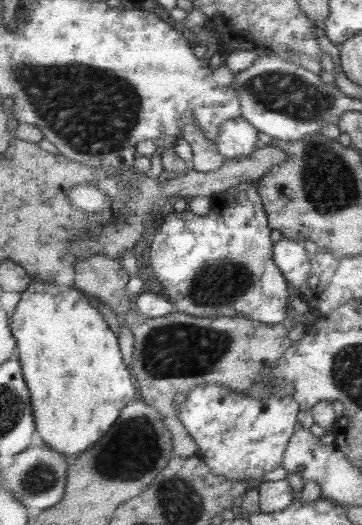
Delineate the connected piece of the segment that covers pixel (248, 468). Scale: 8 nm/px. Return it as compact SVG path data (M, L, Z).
M218 383L200 385L186 393L185 402L179 407L180 421L190 433L190 436L199 446L199 457L207 462L212 472L217 476L224 476L228 480L238 480L256 484L259 480L284 465L286 448L295 436L298 425L298 413L301 411L300 403L294 397L285 397L281 390L264 391L261 400L256 401L248 394L237 393Z

